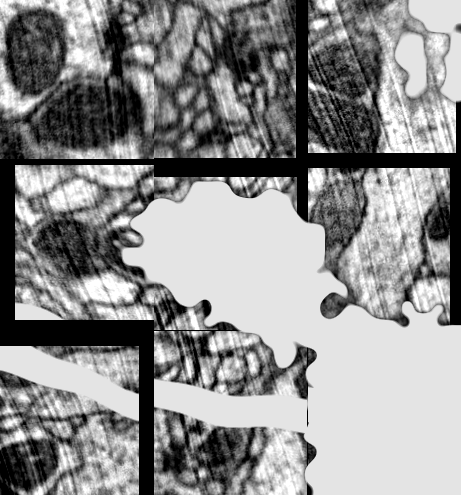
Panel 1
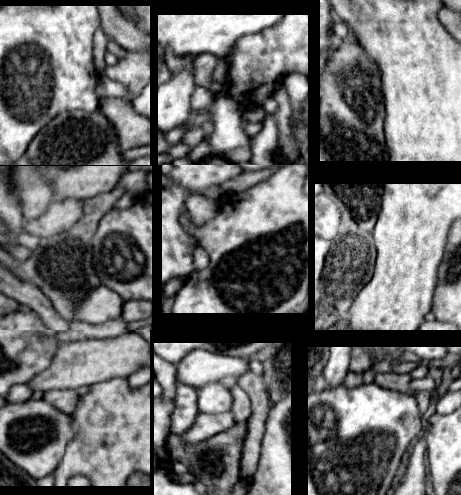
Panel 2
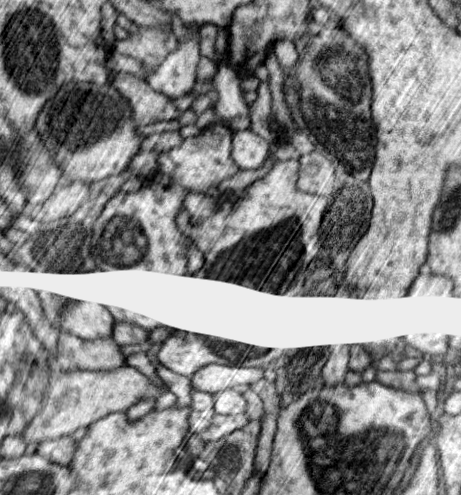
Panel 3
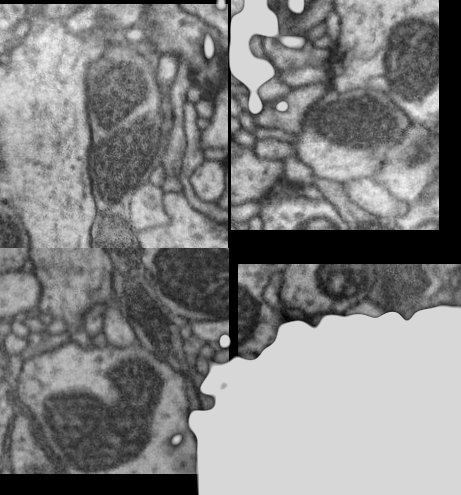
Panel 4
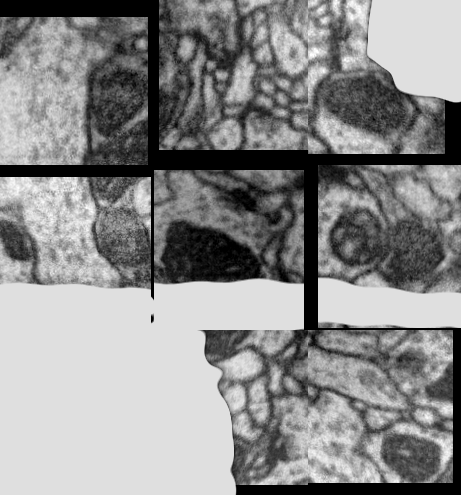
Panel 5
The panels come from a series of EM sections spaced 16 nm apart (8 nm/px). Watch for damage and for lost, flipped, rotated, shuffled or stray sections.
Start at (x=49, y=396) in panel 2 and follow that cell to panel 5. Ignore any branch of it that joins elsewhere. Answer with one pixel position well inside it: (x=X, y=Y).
(x=377, y=418)

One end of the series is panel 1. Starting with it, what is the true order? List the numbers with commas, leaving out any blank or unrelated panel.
1, 4, 5, 3, 2

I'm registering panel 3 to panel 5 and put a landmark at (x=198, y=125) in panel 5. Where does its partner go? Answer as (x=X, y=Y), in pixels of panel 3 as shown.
(x=277, y=135)

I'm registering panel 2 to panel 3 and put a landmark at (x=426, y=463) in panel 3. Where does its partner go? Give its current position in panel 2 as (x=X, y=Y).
(x=414, y=461)

